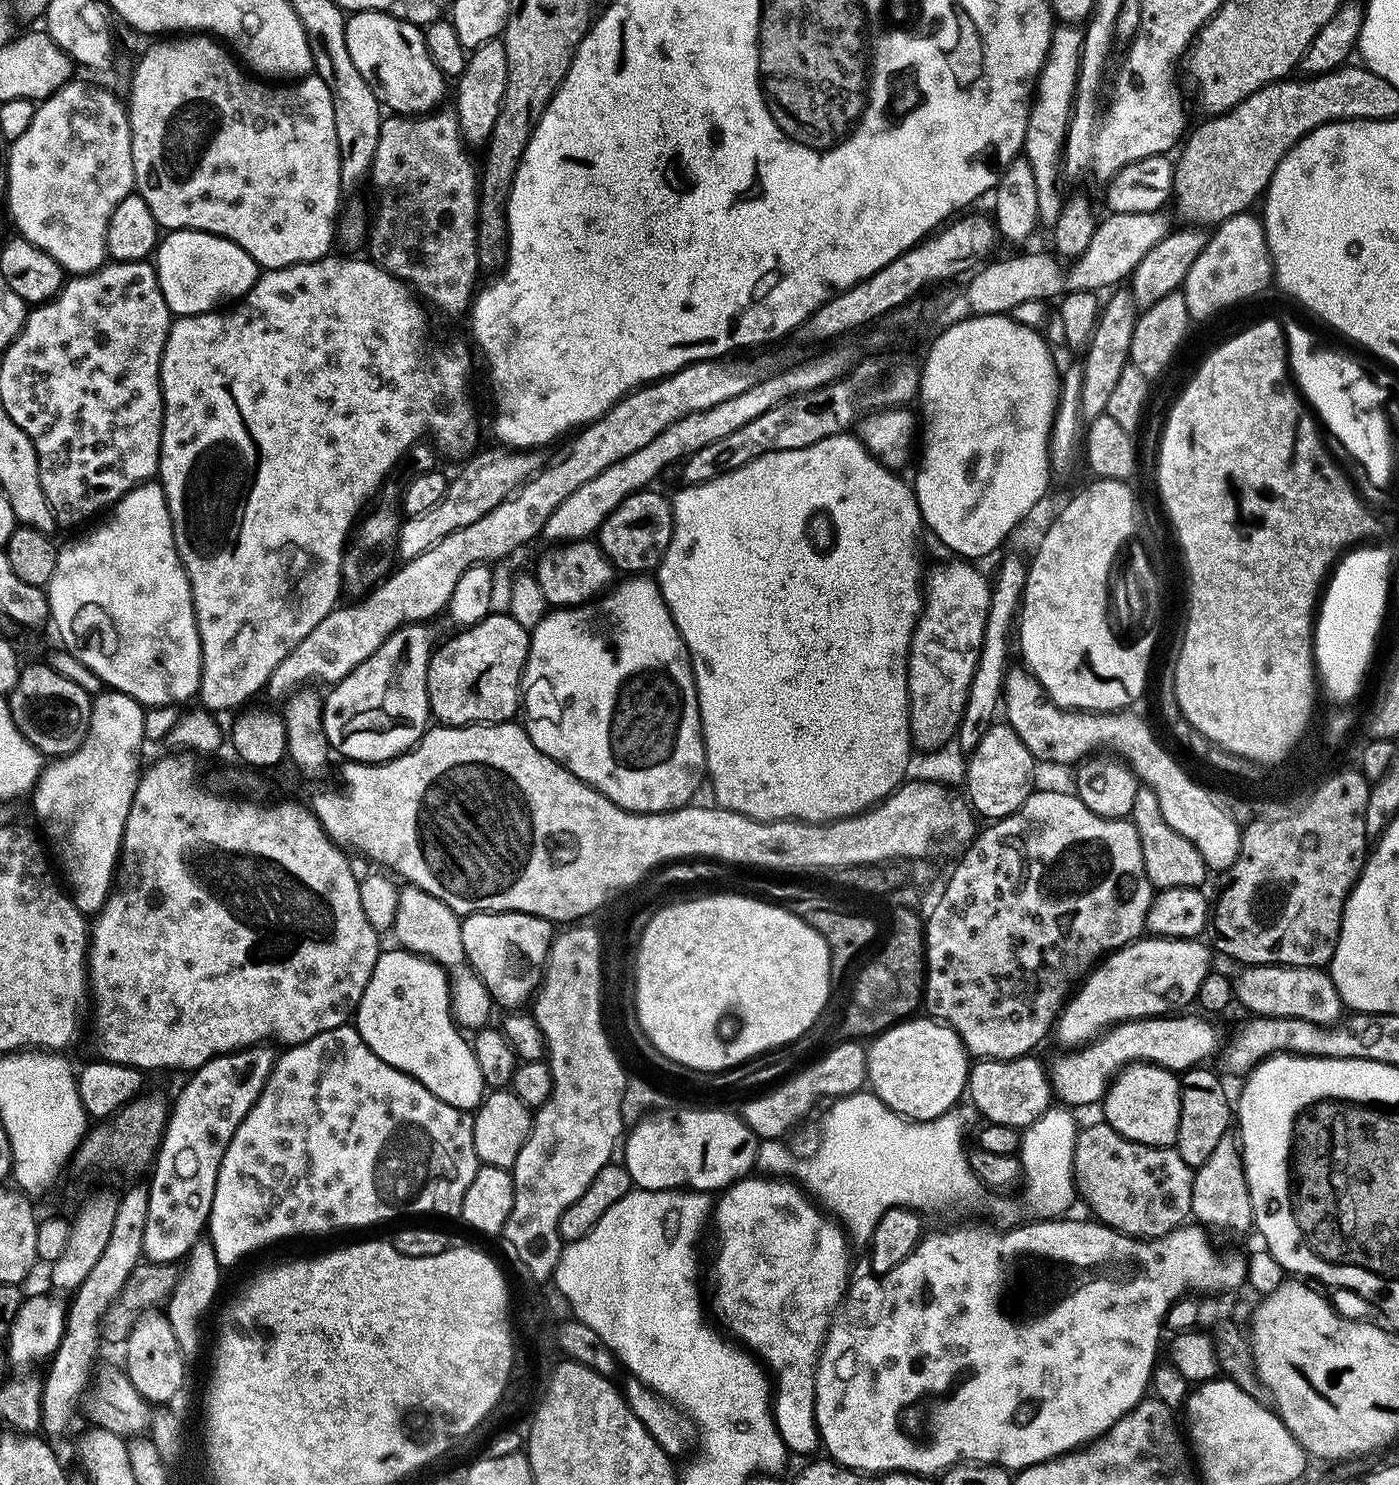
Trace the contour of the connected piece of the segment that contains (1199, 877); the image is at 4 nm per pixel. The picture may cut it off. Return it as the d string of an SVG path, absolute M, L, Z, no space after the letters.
M1151 790L1137 791L1130 819L1138 830L1144 869L1153 889L1173 888L1174 886L1199 888L1205 883L1203 880L1206 867L1202 854L1199 853L1194 844L1178 834L1175 828L1170 827L1166 818L1162 818L1158 798Z

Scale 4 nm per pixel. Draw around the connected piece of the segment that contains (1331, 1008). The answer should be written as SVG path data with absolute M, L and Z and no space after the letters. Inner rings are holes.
M1254 964L1241 967L1239 970L1241 972L1234 976L1234 1000L1237 1005L1249 1008L1249 1013L1258 1016L1285 1016L1327 1025L1335 1024L1341 1019L1340 995L1331 975L1323 967L1286 968L1283 964Z

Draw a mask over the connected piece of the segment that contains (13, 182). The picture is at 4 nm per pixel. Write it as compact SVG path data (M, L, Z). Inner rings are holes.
M73 78L67 84L48 96L45 100L39 101L35 105L35 112L30 126L26 127L26 132L16 140L11 141L8 152L8 212L12 215L12 220L16 223L16 228L23 239L29 240L34 246L38 246L54 262L58 262L60 267L68 274L87 274L95 272L98 268L103 268L108 256L108 223L122 198L133 195L136 187L136 175L134 174L134 162L132 161L132 131L128 125L128 114L125 105L104 88L99 88L96 84L87 84L84 80Z

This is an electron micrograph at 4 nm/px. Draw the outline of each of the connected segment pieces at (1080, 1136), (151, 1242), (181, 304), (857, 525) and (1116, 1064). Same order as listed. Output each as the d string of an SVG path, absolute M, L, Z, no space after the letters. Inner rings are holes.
M1107 1122L1092 1124L1089 1128L1081 1127L1076 1134L1076 1149L1074 1150L1074 1162L1072 1163L1072 1175L1076 1181L1079 1195L1088 1199L1088 1204L1092 1207L1095 1219L1101 1224L1107 1224L1109 1228L1116 1229L1117 1232L1125 1232L1127 1236L1138 1236L1141 1238L1151 1238L1153 1236L1165 1236L1170 1230L1180 1227L1192 1216L1192 1177L1194 1169L1189 1166L1176 1153L1175 1147L1155 1148L1149 1144L1139 1144L1133 1140L1127 1140L1118 1130L1114 1130Z
M257 1046L239 1052L229 1052L227 1056L215 1056L189 1075L192 1077L185 1082L180 1097L174 1100L160 1149L156 1152L155 1161L150 1169L152 1180L150 1179L148 1184L148 1209L144 1223L145 1261L175 1265L183 1261L191 1247L205 1235L208 1215L214 1202L218 1166L222 1166L226 1146L230 1146L230 1138L234 1138L238 1126L262 1094L268 1075L272 1072L272 1065L278 1059L277 1053L272 1053L268 1048L271 1047Z
M192 228L172 230L159 241L154 249L154 267L166 306L173 317L196 316L200 312L215 312L221 307L224 296L243 297L256 284L258 265L242 246L238 246L225 236L215 236L212 232L196 232Z
M841 434L822 438L814 446L806 446L802 450L782 450L762 454L762 458L754 458L754 462L746 462L746 466L738 466L738 470L730 470L730 474L722 474L705 484L693 484L681 487L681 492L671 497L672 505L672 537L670 546L662 558L659 568L655 569L654 579L660 585L660 593L672 615L672 621L680 632L680 637L688 649L692 661L692 675L696 678L696 699L700 702L700 730L704 737L704 758L706 772L712 775L712 788L716 791L715 803L722 808L740 812L743 816L753 816L755 820L787 820L795 818L809 822L827 822L838 820L841 816L855 816L858 812L879 804L885 796L895 792L905 779L904 771L908 768L908 748L910 749L910 733L908 730L908 647L912 641L912 631L916 621L920 619L922 607L922 568L920 572L920 556L916 553L916 535L922 532L920 507L916 501L916 493L904 480L899 480L893 469L885 468L876 457L865 450L859 439L852 434ZM821 514L826 514L831 521L834 539L829 552L819 552L817 545L809 539L809 521Z
M1169 1014L1150 1016L1143 1020L1126 1020L1123 1024L1111 1025L1103 1034L1083 1045L1079 1050L1064 1050L1050 1063L1050 1079L1055 1099L1061 1105L1096 1104L1103 1101L1108 1085L1127 1064L1143 1062L1158 1064L1174 1073L1183 1074L1208 1062L1218 1052L1216 1032L1203 1020L1205 1017Z

